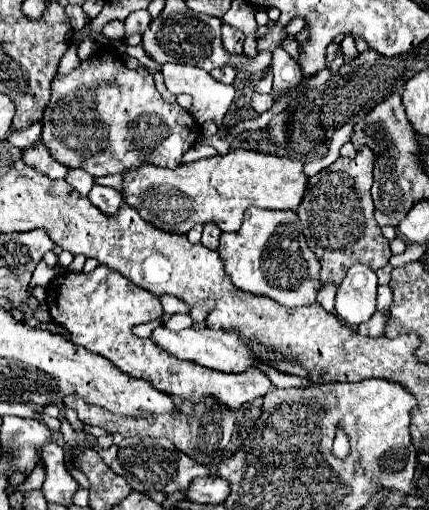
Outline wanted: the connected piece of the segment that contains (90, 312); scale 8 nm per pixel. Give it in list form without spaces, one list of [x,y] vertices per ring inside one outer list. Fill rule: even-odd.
[[[97,266],[93,272],[63,272],[47,288],[47,306],[53,322],[69,330],[71,340],[97,354],[103,354],[129,374],[147,378],[157,390],[173,394],[191,402],[215,398],[229,410],[239,410],[245,402],[265,396],[271,388],[271,380],[255,370],[255,374],[223,374],[217,370],[203,370],[189,360],[179,360],[167,350],[155,346],[151,338],[139,338],[133,334],[137,324],[151,322],[163,316],[159,296],[135,286],[123,274],[115,274],[105,266]]]

